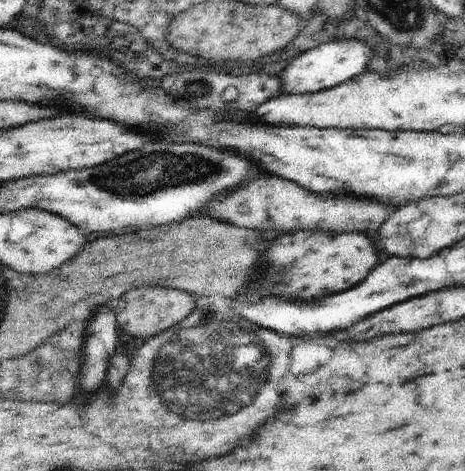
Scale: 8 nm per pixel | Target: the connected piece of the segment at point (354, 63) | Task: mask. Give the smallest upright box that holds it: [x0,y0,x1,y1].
[279,39,375,95]

